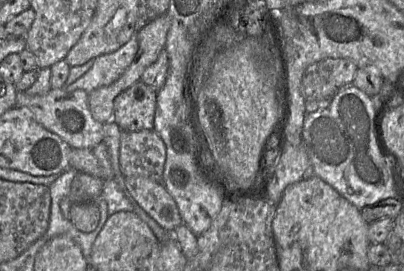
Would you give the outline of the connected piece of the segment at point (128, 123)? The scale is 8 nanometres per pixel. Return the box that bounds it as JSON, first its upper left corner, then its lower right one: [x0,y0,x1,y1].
[112,80,157,131]

